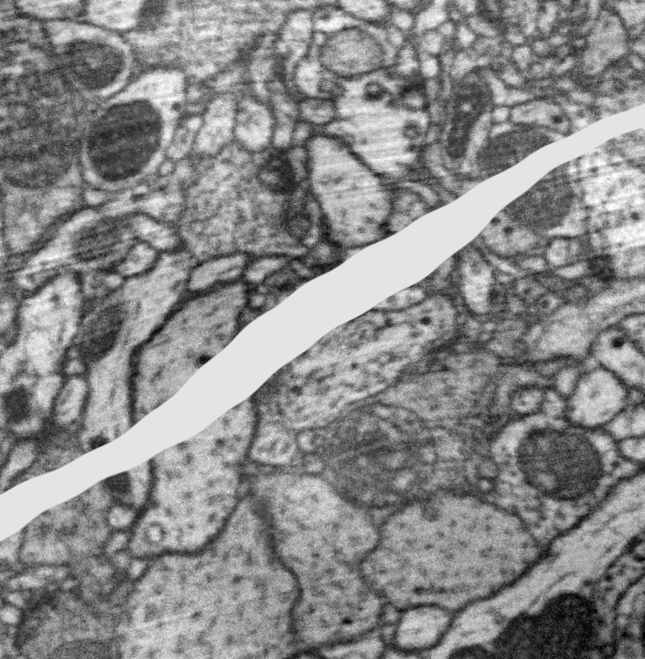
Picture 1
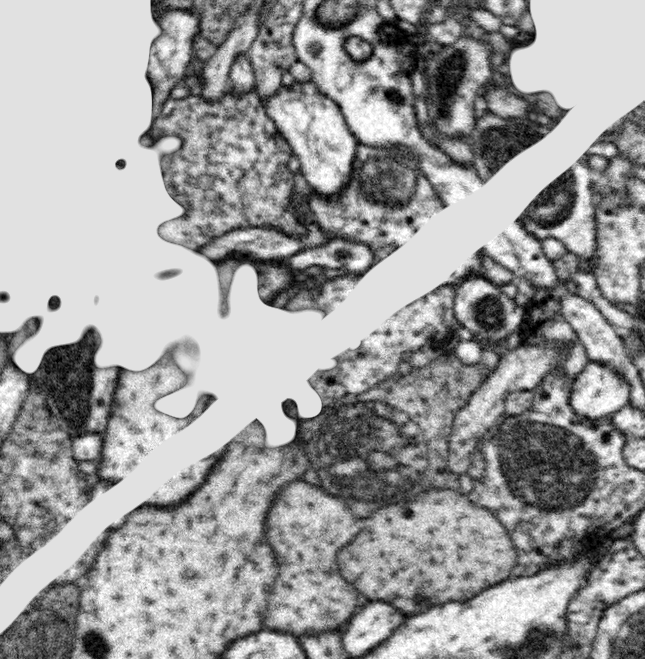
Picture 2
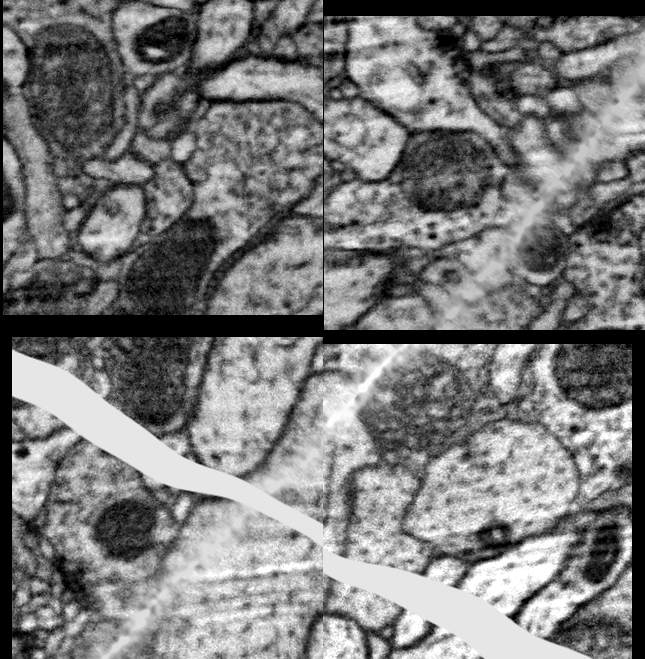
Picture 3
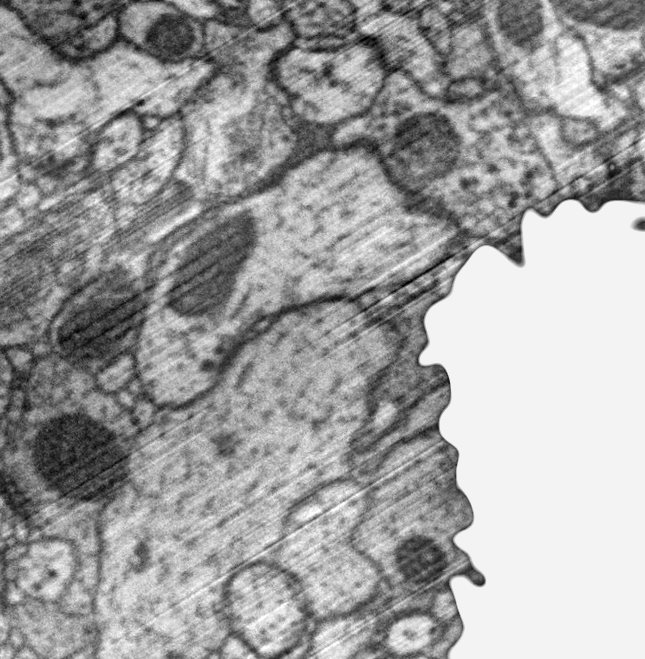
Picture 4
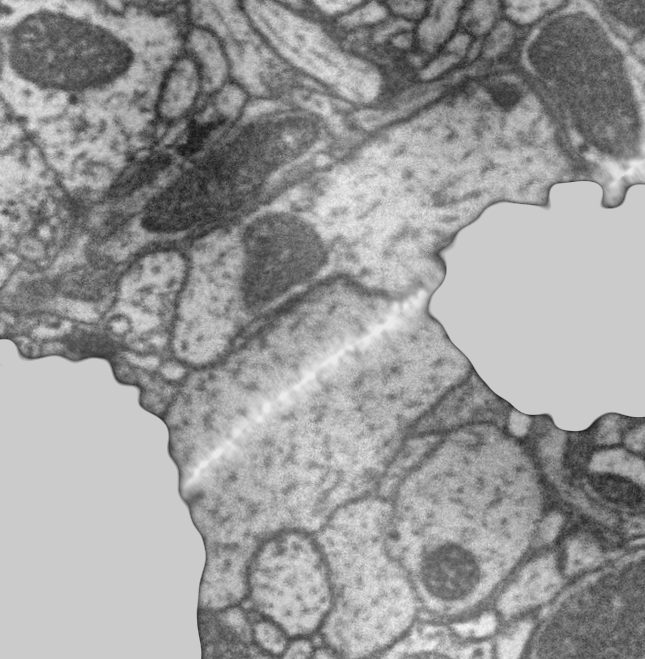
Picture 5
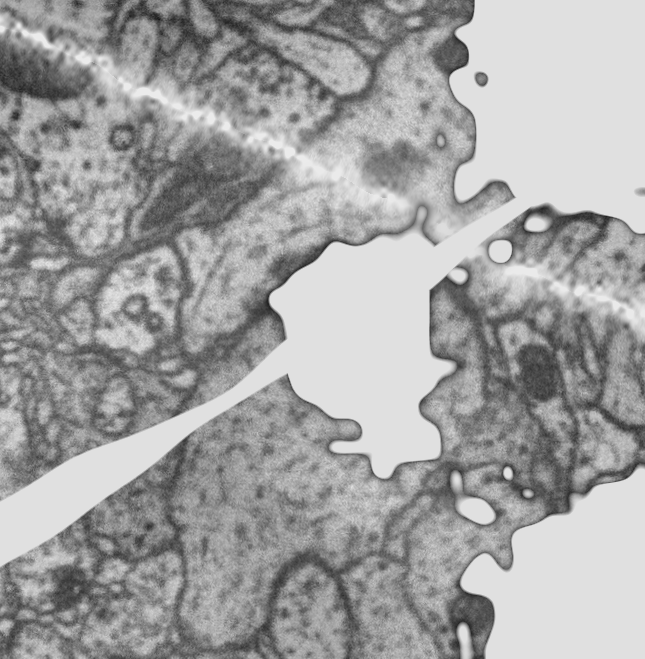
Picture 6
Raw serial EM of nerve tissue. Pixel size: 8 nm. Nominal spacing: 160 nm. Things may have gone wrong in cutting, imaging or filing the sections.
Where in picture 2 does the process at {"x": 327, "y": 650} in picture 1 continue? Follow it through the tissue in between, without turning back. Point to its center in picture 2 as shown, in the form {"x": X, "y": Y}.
{"x": 324, "y": 652}

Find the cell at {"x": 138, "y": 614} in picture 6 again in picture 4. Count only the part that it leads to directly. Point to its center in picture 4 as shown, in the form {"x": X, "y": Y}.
{"x": 43, "y": 573}

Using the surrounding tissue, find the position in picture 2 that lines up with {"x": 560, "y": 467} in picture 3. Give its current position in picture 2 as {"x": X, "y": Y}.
{"x": 497, "y": 555}

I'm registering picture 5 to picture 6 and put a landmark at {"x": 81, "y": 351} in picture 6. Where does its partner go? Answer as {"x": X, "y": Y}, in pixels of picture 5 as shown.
{"x": 87, "y": 341}

